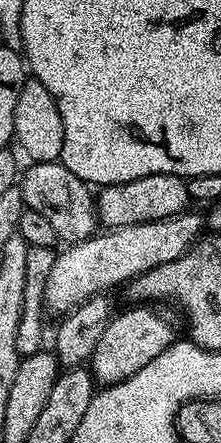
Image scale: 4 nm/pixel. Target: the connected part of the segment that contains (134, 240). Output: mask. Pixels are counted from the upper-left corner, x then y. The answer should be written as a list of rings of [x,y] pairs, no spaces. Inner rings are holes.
[[[188,210],[180,216],[170,216],[164,220],[103,230],[87,240],[64,247],[64,252],[56,255],[53,270],[49,272],[49,282],[45,286],[46,307],[58,314],[72,312],[90,296],[110,293],[110,288],[118,284],[126,285],[165,262],[173,262],[184,256],[200,239],[204,228],[204,217]]]

